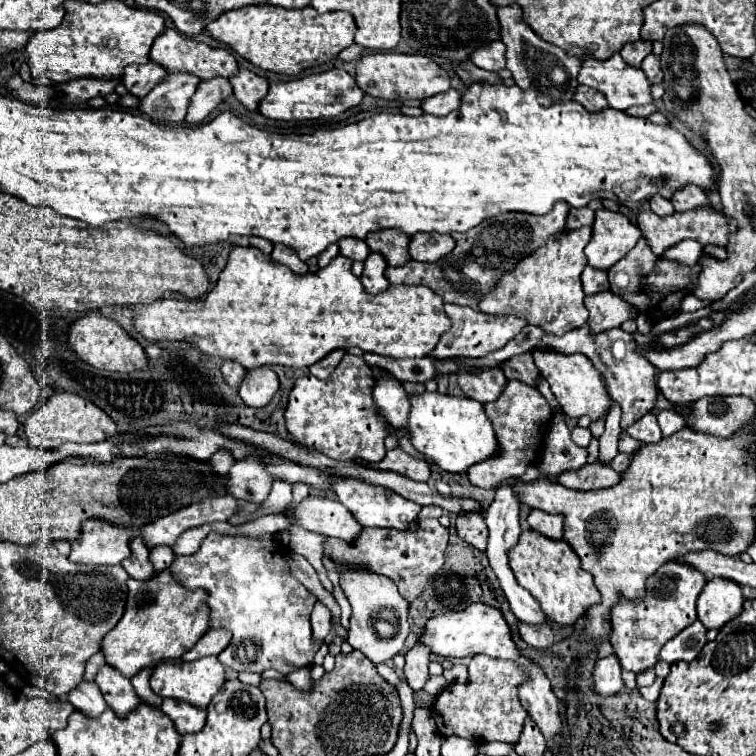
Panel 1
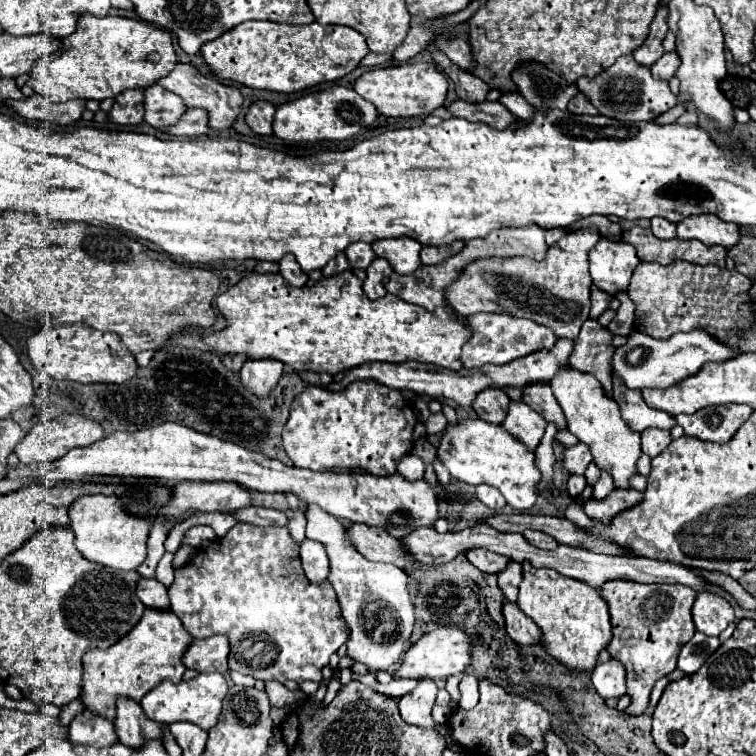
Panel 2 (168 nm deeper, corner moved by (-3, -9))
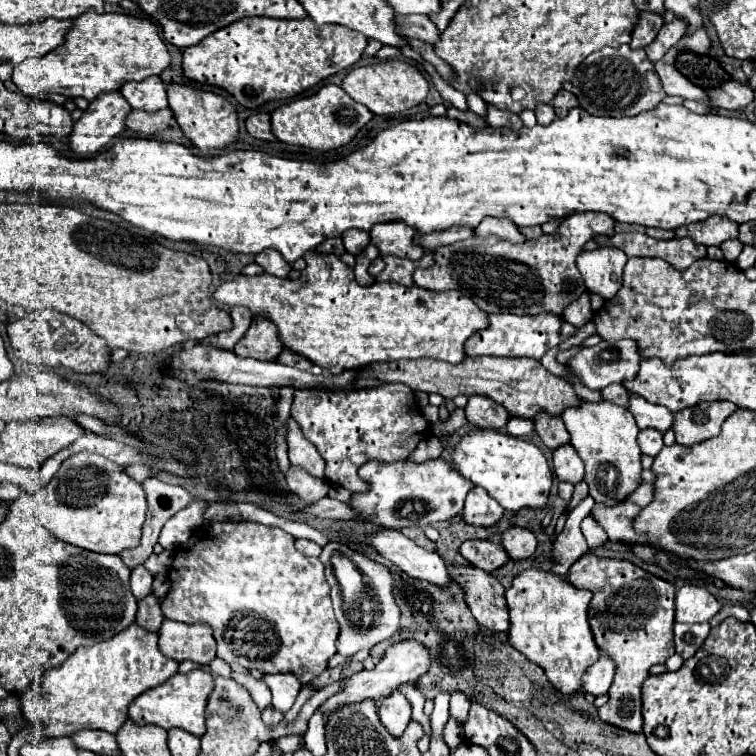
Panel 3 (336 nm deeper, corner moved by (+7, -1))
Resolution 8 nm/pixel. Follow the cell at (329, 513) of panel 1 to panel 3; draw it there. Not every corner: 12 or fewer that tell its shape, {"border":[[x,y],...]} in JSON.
{"border":[[376,530],[368,544],[412,578],[440,586],[448,570],[436,552],[398,530]]}

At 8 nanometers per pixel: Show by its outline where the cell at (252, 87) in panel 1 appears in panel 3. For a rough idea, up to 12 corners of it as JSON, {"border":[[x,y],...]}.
{"border":[[254,112],[246,118],[250,136],[274,140],[270,132],[270,114]]}

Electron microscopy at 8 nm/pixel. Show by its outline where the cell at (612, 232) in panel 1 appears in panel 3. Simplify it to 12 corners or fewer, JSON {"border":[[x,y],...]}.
{"border":[[614,246],[582,250],[586,288],[610,300],[628,256]]}

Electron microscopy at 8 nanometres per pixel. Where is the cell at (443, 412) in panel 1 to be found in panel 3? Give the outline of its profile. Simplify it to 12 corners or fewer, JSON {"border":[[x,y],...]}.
{"border":[[496,428],[462,436],[454,468],[494,500],[542,508],[540,448]]}

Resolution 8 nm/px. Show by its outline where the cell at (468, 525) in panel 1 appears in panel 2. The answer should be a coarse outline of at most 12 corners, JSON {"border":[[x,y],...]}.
{"border":[[470,550],[466,558],[486,574],[498,574],[510,558],[490,550]]}

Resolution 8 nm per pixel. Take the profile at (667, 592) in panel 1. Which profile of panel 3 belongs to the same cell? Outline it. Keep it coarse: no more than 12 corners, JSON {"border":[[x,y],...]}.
{"border":[[580,556],[590,626],[616,662],[604,722],[642,730],[642,684],[674,654],[670,580]]}

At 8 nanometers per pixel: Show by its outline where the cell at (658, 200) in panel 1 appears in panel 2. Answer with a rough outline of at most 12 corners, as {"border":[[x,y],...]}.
{"border":[[652,218],[652,234],[662,240],[676,238],[676,226]]}

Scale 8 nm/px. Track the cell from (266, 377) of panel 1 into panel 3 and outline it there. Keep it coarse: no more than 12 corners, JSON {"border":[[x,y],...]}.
{"border":[[256,318],[234,354],[276,360],[282,350],[276,326]]}

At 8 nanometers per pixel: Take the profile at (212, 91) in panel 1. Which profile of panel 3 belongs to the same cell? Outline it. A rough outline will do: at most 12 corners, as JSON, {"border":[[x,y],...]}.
{"border":[[170,108],[132,110],[126,126],[150,138],[170,126]]}

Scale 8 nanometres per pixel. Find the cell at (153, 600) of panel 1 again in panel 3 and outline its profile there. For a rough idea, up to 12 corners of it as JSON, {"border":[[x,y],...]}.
{"border":[[132,624],[20,694],[42,736],[116,734],[178,670]]}

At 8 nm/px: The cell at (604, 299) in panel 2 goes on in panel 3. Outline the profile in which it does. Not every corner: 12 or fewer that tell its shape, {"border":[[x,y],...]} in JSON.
{"border":[[590,292],[566,306],[564,320],[584,326],[592,318]]}

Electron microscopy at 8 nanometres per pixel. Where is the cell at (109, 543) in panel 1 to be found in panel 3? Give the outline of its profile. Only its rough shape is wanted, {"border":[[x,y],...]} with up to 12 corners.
{"border":[[80,452],[38,492],[42,526],[100,554],[140,544],[146,494]]}

